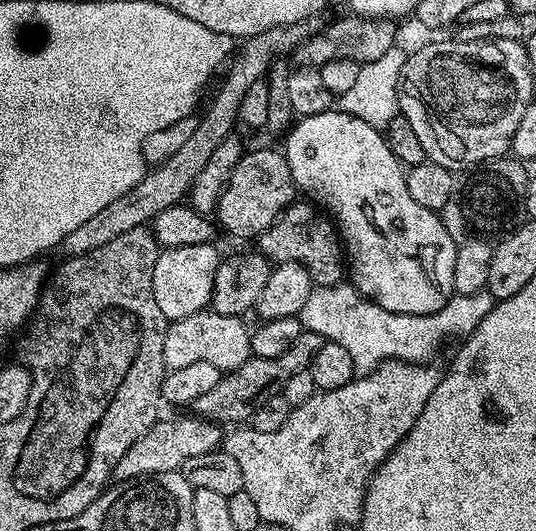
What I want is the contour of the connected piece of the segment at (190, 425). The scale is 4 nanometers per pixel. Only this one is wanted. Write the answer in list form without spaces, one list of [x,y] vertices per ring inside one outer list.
[[[194,413],[176,415],[179,415],[176,419],[160,418],[159,422],[153,424],[144,435],[137,437],[137,441],[133,441],[125,457],[121,457],[121,461],[115,467],[116,480],[177,471],[182,468],[185,461],[189,461],[189,457],[220,450],[225,438],[224,428],[220,424],[214,423],[212,419],[203,419]]]

